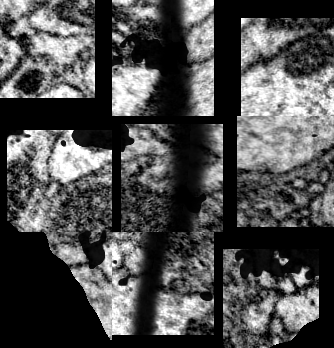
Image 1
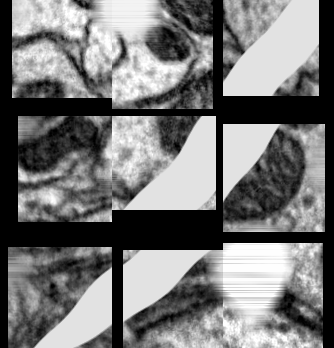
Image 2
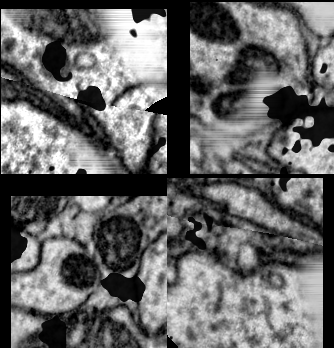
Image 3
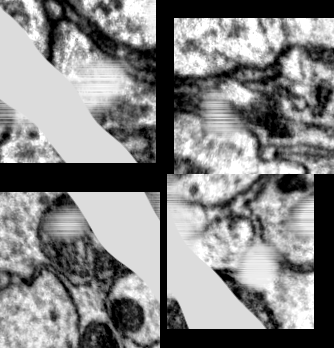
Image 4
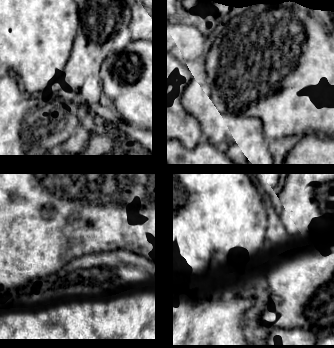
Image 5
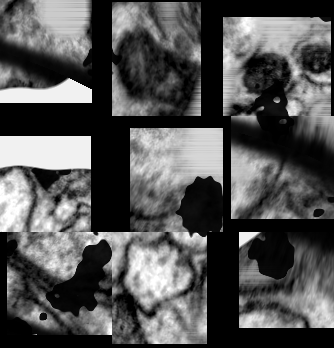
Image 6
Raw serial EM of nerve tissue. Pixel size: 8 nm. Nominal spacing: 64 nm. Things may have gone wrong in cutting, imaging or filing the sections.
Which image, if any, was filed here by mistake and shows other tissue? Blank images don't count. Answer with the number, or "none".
1

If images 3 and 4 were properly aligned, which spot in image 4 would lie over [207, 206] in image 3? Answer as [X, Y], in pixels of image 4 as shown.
[306, 114]

